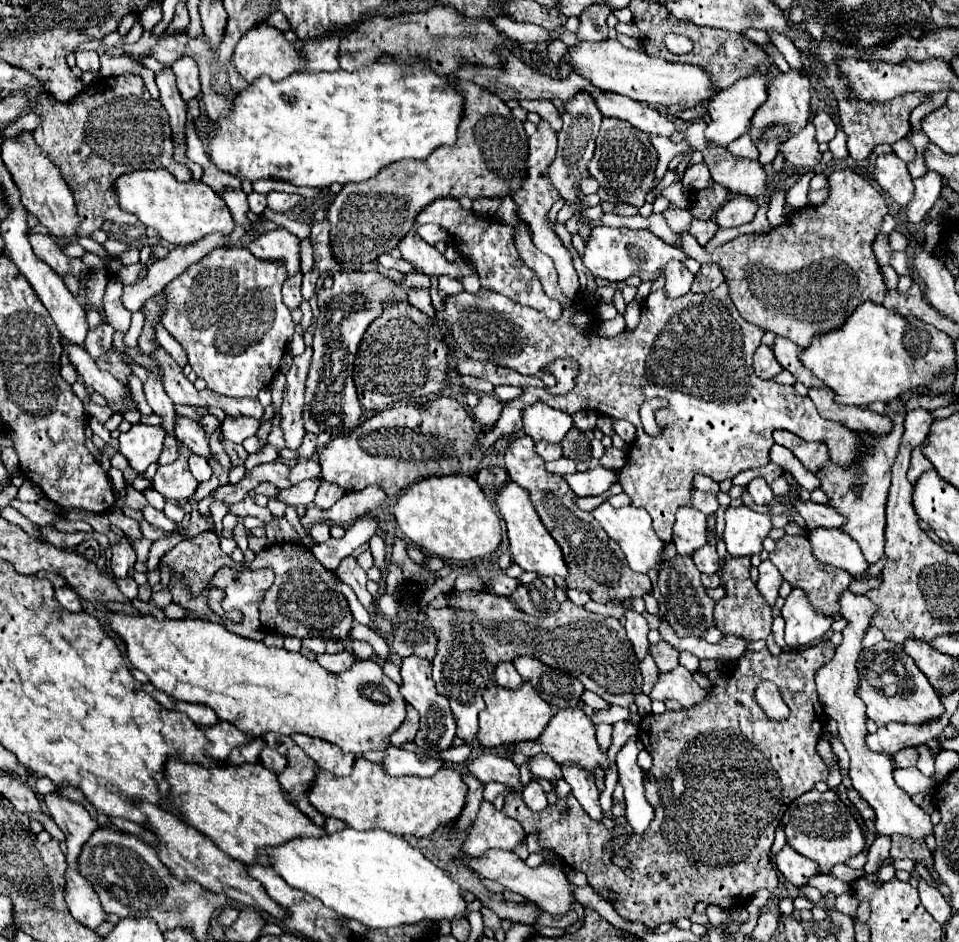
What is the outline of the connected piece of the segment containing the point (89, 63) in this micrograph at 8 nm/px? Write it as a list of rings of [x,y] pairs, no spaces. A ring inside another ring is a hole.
[[[76,52],[76,66],[82,72],[98,72],[100,70],[100,57],[96,52]]]

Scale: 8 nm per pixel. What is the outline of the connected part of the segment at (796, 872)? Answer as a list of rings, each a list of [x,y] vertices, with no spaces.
[[[786,844],[774,856],[774,864],[784,874],[784,878],[788,882],[796,884],[796,886],[808,884],[808,878],[814,876],[814,874],[818,874],[818,866],[812,860],[800,856],[798,852],[792,852],[792,848],[788,848]]]

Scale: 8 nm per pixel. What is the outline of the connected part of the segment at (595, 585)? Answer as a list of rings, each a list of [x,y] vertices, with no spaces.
[[[530,436],[516,438],[504,452],[506,468],[518,486],[526,488],[530,494],[530,502],[534,504],[544,528],[552,534],[552,538],[562,548],[564,560],[570,568],[570,574],[566,578],[568,588],[584,590],[592,596],[594,602],[606,604],[612,598],[630,598],[630,596],[644,596],[652,590],[650,578],[644,574],[636,574],[628,568],[624,554],[620,548],[612,546],[612,540],[608,534],[596,524],[594,516],[582,508],[576,506],[576,494],[572,488],[568,488],[564,478],[552,476],[544,470],[544,462],[534,452],[534,442]]]

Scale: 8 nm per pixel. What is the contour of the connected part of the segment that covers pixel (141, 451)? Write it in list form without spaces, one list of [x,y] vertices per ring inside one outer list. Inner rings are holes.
[[[136,424],[128,432],[120,434],[118,440],[118,452],[138,474],[142,474],[150,464],[154,464],[164,448],[164,432],[160,426]]]

